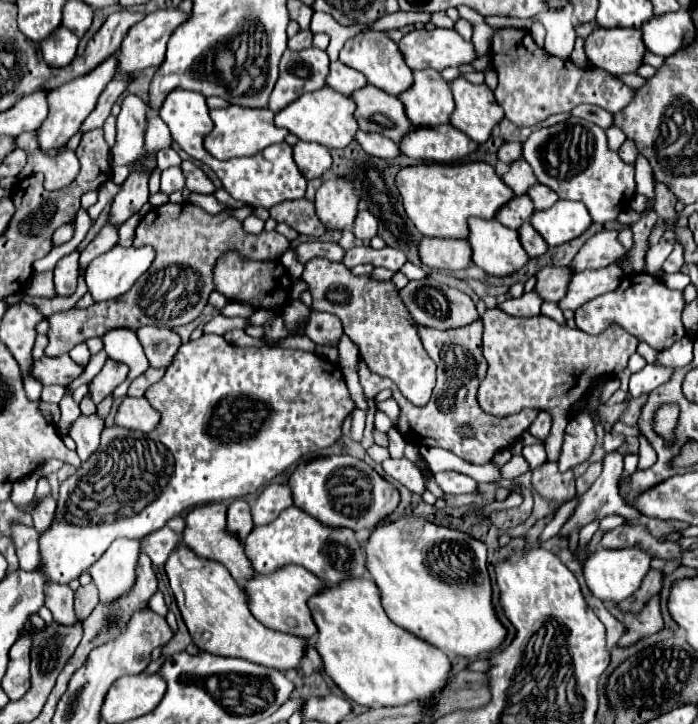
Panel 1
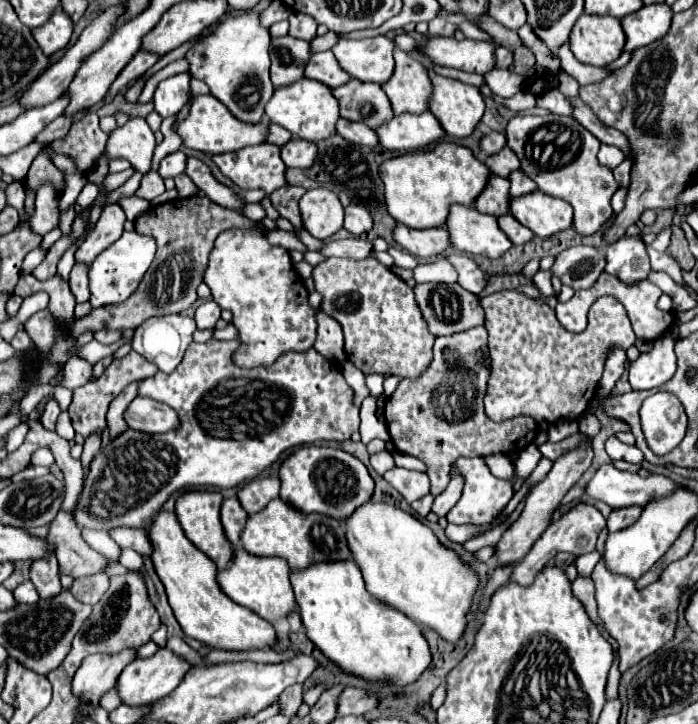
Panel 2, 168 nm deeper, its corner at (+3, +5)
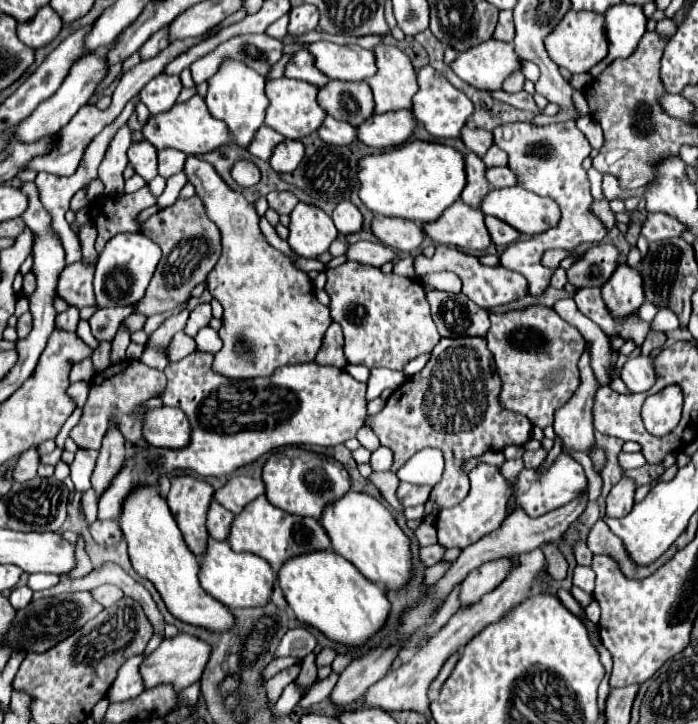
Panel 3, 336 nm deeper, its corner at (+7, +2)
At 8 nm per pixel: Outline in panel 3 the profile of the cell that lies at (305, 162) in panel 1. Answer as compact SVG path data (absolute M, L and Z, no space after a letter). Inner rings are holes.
M286 140L280 142L272 156L270 156L270 166L276 172L292 172L296 170L296 164L300 164L304 158L304 146L300 140Z

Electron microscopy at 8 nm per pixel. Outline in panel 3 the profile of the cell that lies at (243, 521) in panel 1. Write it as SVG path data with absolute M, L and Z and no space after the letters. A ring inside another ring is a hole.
M212 502L210 504L210 510L208 510L208 522L206 522L208 534L212 538L216 538L216 540L226 540L228 538L228 532L230 532L232 520L234 520L234 514L232 512L228 512L218 502Z

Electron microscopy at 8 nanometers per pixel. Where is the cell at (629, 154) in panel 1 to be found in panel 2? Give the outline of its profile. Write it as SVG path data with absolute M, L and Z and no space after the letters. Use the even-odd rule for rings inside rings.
M624 159L624 161L614 169L614 177L620 181L620 183L618 183L620 187L628 187L628 185L630 185L630 167L632 167L632 161L630 161L630 159Z

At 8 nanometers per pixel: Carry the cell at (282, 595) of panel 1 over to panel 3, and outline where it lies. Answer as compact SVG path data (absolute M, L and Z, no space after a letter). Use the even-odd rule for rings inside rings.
M214 538L208 540L208 548L204 556L200 556L200 586L226 608L252 608L268 602L274 586L274 572L270 564L256 554L234 552L228 542L218 542Z

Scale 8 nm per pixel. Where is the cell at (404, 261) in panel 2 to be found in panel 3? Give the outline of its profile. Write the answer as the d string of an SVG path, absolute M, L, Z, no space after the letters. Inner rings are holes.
M436 246L436 254L432 258L426 258L424 254L420 254L416 258L416 272L418 274L428 274L428 272L440 272L440 270L450 270L454 272L460 280L462 280L462 292L476 302L478 306L490 310L496 306L504 306L510 304L514 300L520 300L528 294L528 282L524 280L524 276L520 276L518 272L512 272L508 268L504 268L502 264L498 266L482 266L476 256L466 254L462 250L456 248L448 248L448 246Z

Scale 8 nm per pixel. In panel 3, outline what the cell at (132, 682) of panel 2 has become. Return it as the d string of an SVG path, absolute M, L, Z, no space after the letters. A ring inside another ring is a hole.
M176 634L174 638L164 638L162 644L140 666L144 686L154 688L158 684L174 684L174 688L178 688L178 690L192 686L194 682L200 680L200 676L208 664L210 652L212 652L212 648L208 642L194 638L190 634Z

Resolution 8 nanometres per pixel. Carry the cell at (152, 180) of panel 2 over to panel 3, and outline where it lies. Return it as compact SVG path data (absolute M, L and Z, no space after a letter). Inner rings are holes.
M148 186L134 194L124 194L118 200L114 200L112 196L100 196L100 200L92 200L88 214L98 230L96 250L102 252L104 244L120 232L142 232L138 214L154 204L156 198L150 194Z

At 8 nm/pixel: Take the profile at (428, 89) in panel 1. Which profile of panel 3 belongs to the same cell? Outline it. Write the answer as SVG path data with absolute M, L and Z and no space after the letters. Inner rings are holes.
M382 42L374 46L374 56L378 72L366 80L374 92L374 112L408 110L412 106L412 96L418 90L410 58L396 46L386 46Z

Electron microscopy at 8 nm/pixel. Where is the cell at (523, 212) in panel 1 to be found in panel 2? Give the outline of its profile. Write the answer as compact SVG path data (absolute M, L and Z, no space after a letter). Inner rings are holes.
M492 175L486 189L476 199L474 207L480 213L488 213L494 217L502 217L504 213L510 213L510 195L508 195L508 179Z

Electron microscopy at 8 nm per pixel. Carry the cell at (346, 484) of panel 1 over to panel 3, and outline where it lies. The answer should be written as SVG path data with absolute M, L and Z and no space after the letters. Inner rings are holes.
M288 446L274 452L262 468L262 480L266 486L264 494L268 502L294 516L320 518L320 512L328 502L336 500L336 496L344 496L344 492L350 490L350 476L340 462L308 452L300 446Z

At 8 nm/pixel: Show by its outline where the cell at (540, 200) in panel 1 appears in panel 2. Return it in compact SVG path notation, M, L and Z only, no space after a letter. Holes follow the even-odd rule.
M514 171L508 177L508 181L510 181L510 195L512 197L522 197L522 195L538 189L538 185L526 173L522 173L522 171Z

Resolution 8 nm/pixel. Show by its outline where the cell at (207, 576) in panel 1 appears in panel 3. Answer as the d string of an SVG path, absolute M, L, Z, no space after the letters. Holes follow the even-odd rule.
M134 488L124 498L120 530L128 544L132 568L138 576L154 584L172 616L214 632L224 632L232 628L234 616L230 614L230 610L202 590L198 582L198 558L188 550L182 532L178 530L176 520L172 518L170 508L160 496L158 488Z

